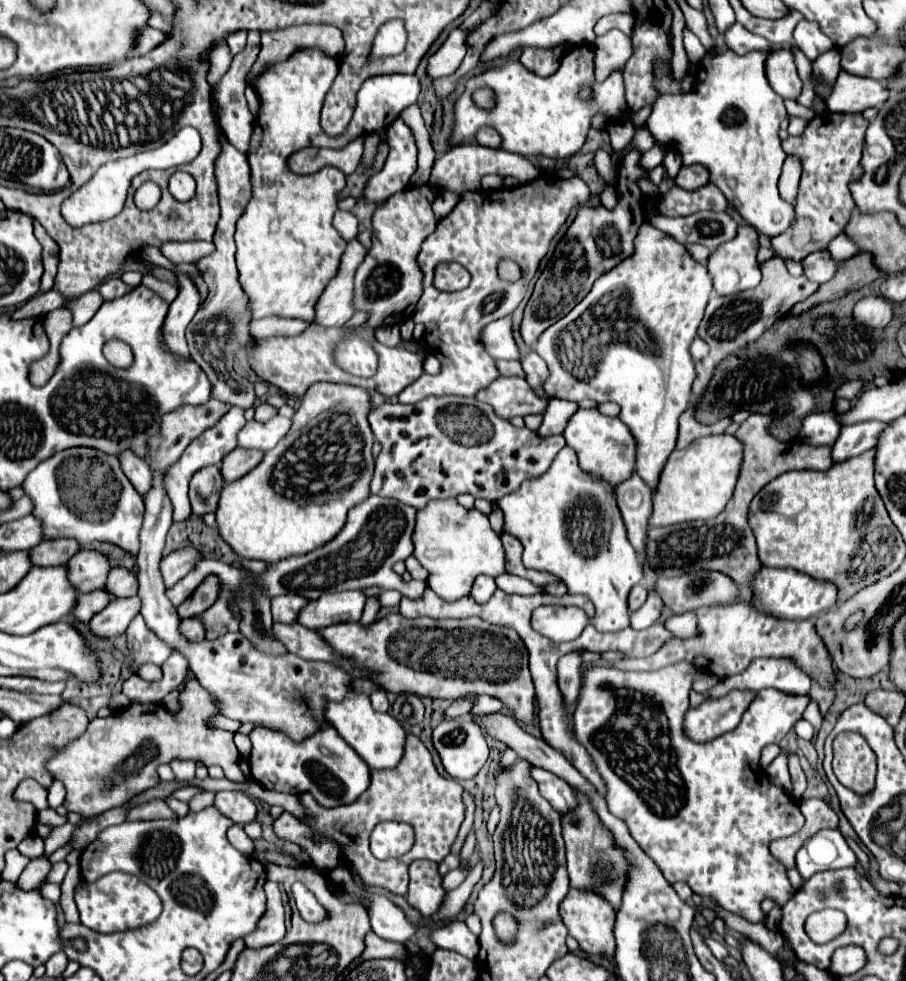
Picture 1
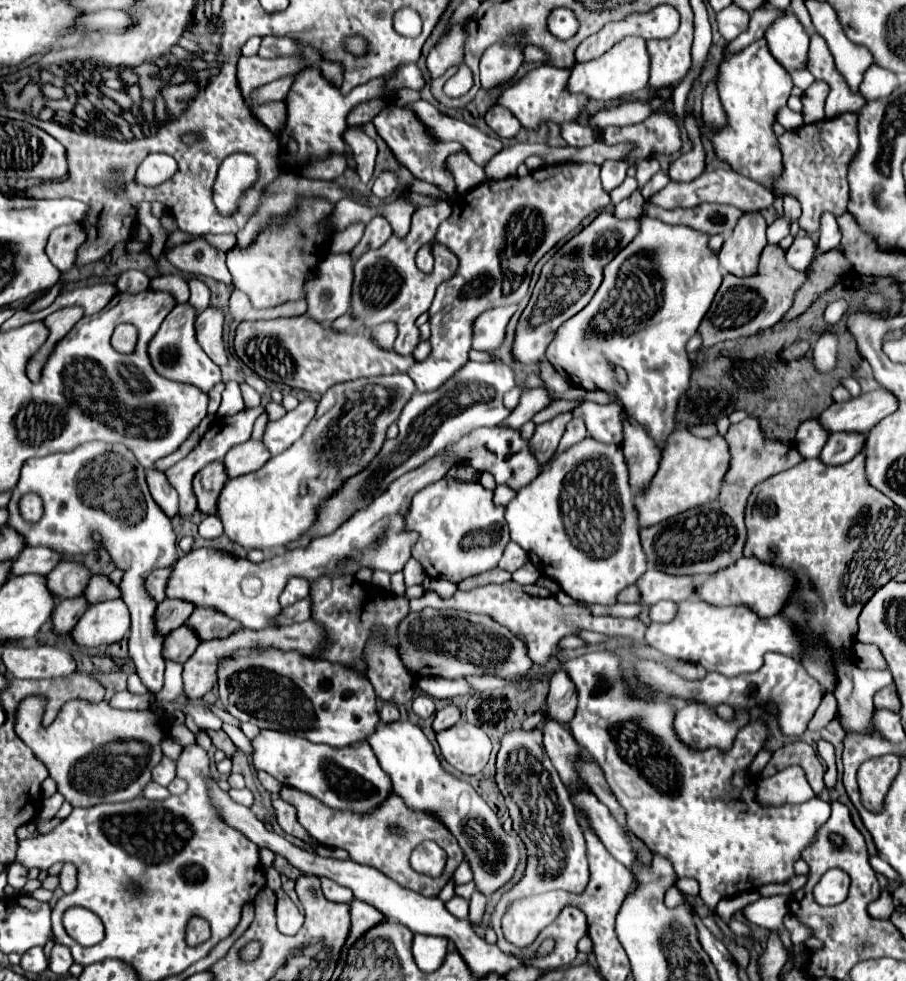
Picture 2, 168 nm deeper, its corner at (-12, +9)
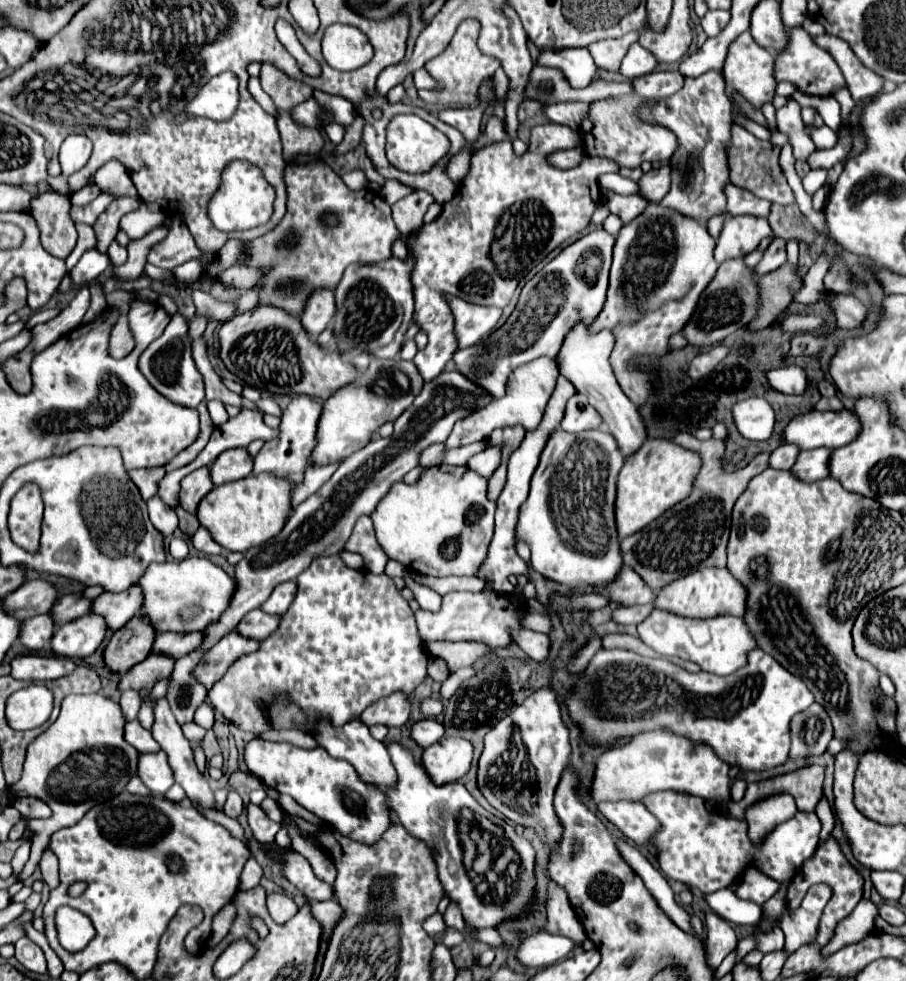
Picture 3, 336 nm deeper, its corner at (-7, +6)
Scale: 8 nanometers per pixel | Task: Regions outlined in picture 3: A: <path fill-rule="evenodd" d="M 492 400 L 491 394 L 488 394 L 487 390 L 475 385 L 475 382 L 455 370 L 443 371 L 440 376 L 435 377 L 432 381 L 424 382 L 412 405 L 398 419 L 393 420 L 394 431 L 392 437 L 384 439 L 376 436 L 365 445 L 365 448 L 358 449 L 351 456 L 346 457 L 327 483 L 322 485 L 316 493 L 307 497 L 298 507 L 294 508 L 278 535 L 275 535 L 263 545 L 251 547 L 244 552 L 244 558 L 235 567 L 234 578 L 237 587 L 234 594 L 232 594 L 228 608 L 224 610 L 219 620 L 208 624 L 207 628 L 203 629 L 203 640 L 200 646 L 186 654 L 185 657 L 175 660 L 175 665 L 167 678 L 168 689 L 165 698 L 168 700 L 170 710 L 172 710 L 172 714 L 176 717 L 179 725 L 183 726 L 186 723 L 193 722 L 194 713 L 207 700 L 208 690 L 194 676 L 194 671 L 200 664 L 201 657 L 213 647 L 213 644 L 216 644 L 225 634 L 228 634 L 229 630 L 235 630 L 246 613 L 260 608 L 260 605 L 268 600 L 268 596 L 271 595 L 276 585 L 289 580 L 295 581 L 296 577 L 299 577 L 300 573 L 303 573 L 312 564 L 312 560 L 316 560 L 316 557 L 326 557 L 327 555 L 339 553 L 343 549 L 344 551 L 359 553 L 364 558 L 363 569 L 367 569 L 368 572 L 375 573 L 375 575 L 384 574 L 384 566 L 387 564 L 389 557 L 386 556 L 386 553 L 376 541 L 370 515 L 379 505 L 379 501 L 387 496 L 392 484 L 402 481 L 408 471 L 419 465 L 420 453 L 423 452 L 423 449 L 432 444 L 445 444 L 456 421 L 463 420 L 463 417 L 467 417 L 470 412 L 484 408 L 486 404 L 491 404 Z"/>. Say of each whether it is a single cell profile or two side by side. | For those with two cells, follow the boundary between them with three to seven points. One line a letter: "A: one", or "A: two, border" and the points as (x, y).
A: two, border (369, 516), (364, 514), (355, 522), (343, 548)

